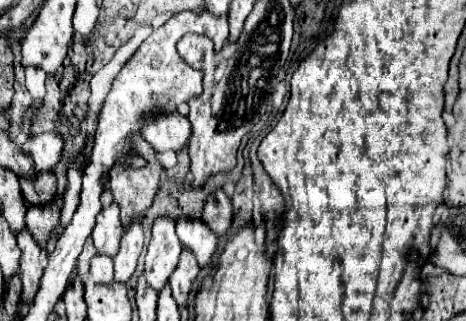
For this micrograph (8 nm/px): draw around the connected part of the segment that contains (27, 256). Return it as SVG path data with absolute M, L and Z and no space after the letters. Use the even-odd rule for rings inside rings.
M28 228L20 230L16 234L18 248L22 250L20 256L20 276L22 276L22 296L26 304L32 304L32 292L36 292L36 284L40 284L40 276L44 274L44 262L42 262L42 250L28 232Z

